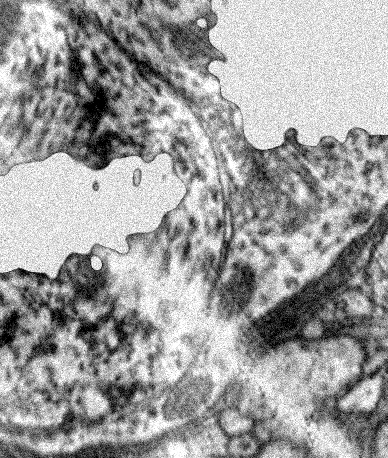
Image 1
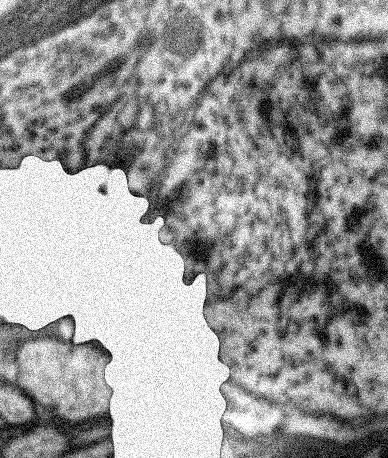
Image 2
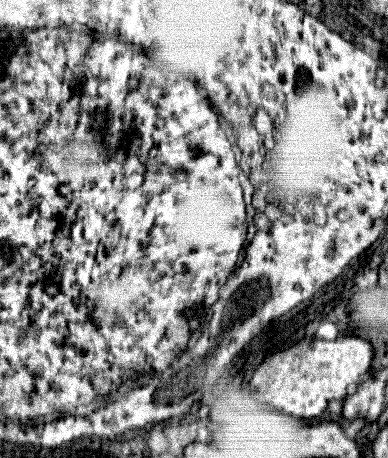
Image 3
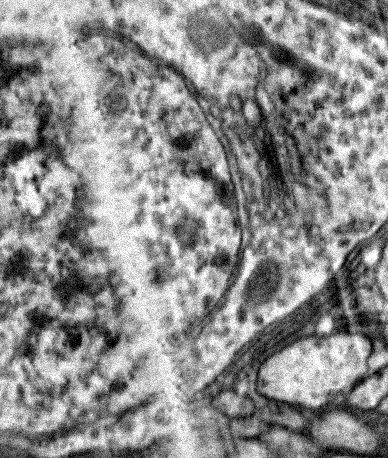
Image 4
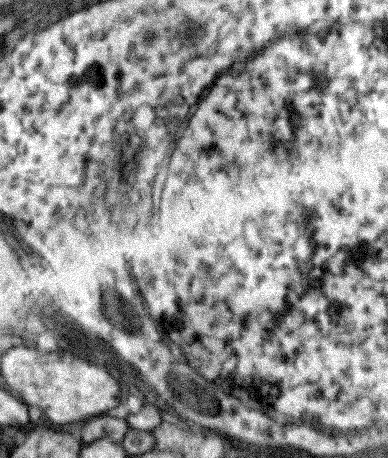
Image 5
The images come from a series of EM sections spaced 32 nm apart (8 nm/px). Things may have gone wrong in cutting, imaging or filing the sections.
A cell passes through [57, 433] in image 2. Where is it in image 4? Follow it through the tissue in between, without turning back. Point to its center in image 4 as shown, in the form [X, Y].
[338, 430]

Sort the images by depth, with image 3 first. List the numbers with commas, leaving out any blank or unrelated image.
3, 5, 1, 4, 2

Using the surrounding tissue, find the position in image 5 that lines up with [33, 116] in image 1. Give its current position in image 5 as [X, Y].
[351, 123]

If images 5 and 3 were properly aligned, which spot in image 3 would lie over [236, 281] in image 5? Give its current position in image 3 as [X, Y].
[126, 279]

